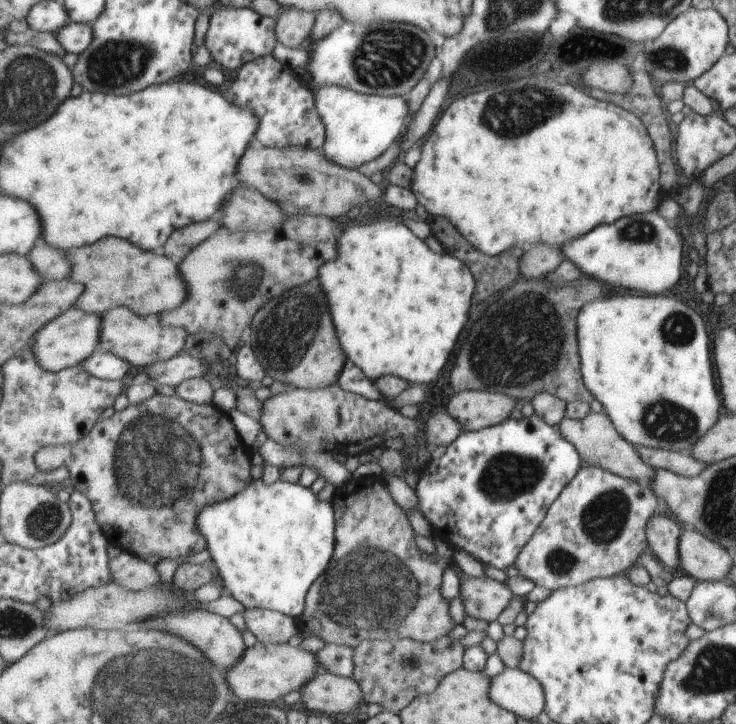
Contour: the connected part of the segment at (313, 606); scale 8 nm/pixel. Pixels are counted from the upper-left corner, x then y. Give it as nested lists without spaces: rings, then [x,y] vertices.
[[[355,475],[344,486],[336,487],[331,499],[336,528],[334,554],[323,574],[311,584],[304,602],[304,612],[295,619],[303,638],[317,637],[327,644],[355,648],[363,640],[409,638],[431,643],[440,637],[453,636],[456,622],[450,616],[449,603],[440,592],[442,573],[446,563],[453,562],[454,548],[440,537],[435,541],[436,554],[430,560],[416,546],[416,534],[408,517],[388,492],[382,475],[363,477]]]

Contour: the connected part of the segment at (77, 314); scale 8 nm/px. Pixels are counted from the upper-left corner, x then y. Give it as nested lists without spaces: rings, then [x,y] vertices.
[[[70,307],[66,312],[60,314],[40,328],[34,334],[31,345],[32,354],[36,357],[36,362],[46,370],[46,372],[58,372],[65,368],[83,363],[92,352],[99,349],[100,330],[103,328],[103,320],[99,314],[88,314],[82,310]]]

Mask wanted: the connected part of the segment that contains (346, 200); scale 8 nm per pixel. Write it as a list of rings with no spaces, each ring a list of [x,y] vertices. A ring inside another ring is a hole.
[[[256,138],[250,140],[248,152],[244,154],[244,160],[240,160],[240,168],[238,168],[236,174],[238,176],[244,176],[246,174],[246,178],[244,180],[240,178],[240,182],[244,182],[248,188],[260,192],[270,202],[276,202],[280,206],[280,210],[287,217],[308,214],[328,217],[334,220],[348,214],[356,206],[364,209],[364,204],[371,204],[384,197],[384,188],[382,185],[372,182],[359,169],[344,168],[330,162],[321,152],[321,149],[308,149],[302,146],[265,147]]]

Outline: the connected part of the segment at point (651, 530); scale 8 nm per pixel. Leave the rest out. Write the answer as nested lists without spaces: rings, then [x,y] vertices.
[[[656,513],[646,524],[646,542],[652,555],[668,568],[678,569],[678,538],[681,528],[670,514]]]

